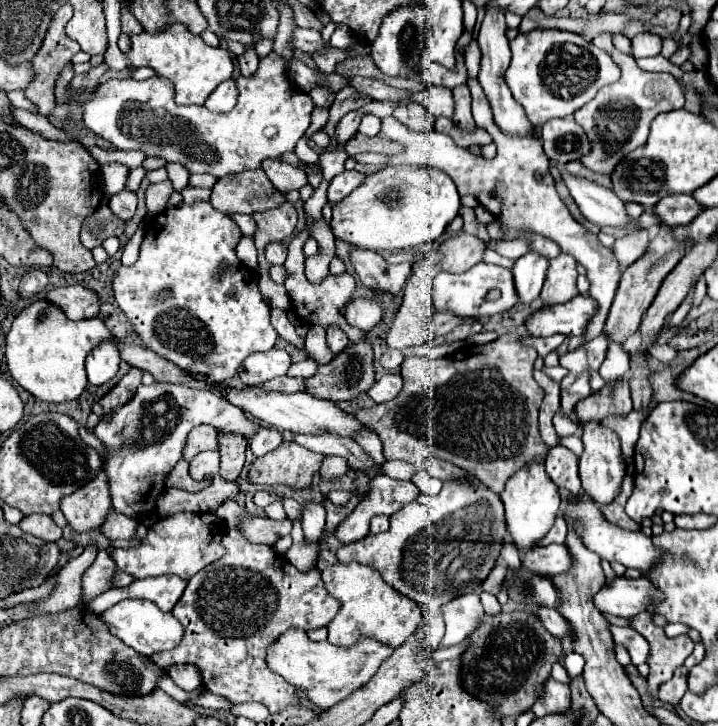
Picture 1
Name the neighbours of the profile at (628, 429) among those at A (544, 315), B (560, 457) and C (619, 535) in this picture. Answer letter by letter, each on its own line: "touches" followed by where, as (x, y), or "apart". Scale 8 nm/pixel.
A: apart
B: apart
C: apart

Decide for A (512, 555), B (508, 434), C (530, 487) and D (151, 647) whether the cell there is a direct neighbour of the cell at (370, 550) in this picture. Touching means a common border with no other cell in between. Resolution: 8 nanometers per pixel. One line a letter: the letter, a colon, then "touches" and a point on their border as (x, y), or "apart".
A: touches (500, 548)
B: touches (489, 488)
C: touches (504, 515)
D: apart

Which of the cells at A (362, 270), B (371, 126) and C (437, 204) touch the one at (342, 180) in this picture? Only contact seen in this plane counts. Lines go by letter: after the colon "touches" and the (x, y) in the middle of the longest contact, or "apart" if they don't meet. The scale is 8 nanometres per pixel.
A: apart
B: apart
C: touches (352, 191)

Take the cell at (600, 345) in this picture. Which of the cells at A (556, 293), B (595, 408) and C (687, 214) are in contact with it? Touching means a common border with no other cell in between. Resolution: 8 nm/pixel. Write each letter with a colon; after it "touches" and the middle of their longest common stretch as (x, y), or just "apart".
A: apart
B: touches (576, 405)
C: apart

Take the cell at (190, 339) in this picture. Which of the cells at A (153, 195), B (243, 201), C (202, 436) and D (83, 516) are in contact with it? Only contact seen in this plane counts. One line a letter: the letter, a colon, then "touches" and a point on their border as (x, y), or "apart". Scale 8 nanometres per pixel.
A: touches (157, 214)
B: touches (217, 209)
C: apart
D: apart

